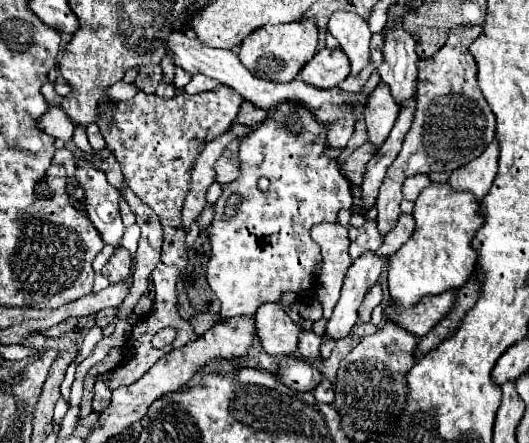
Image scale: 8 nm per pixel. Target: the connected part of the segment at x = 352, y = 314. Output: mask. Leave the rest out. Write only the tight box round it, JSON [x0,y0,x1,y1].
[326,251,388,339]

